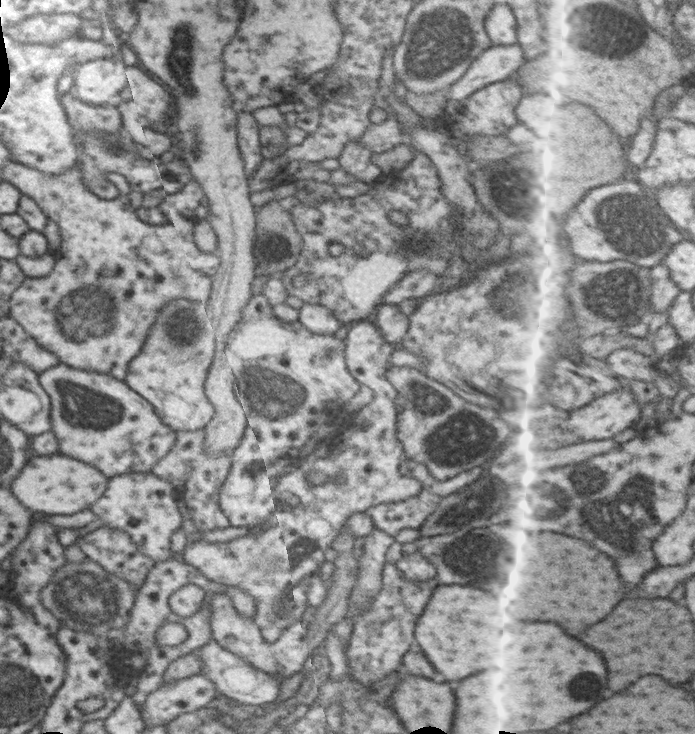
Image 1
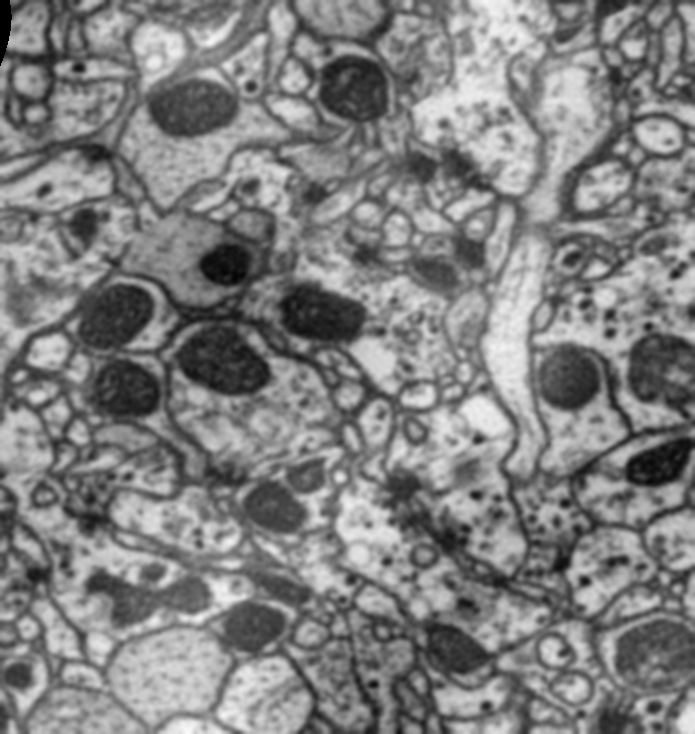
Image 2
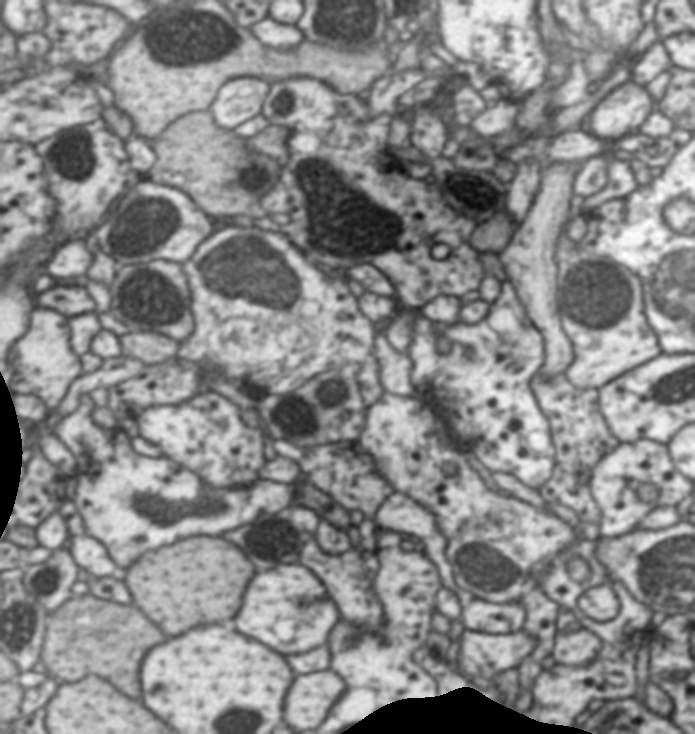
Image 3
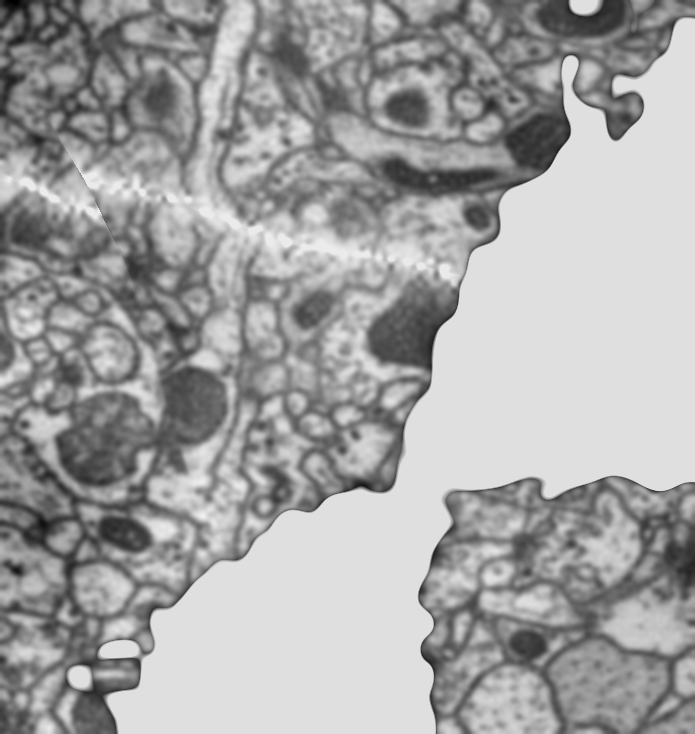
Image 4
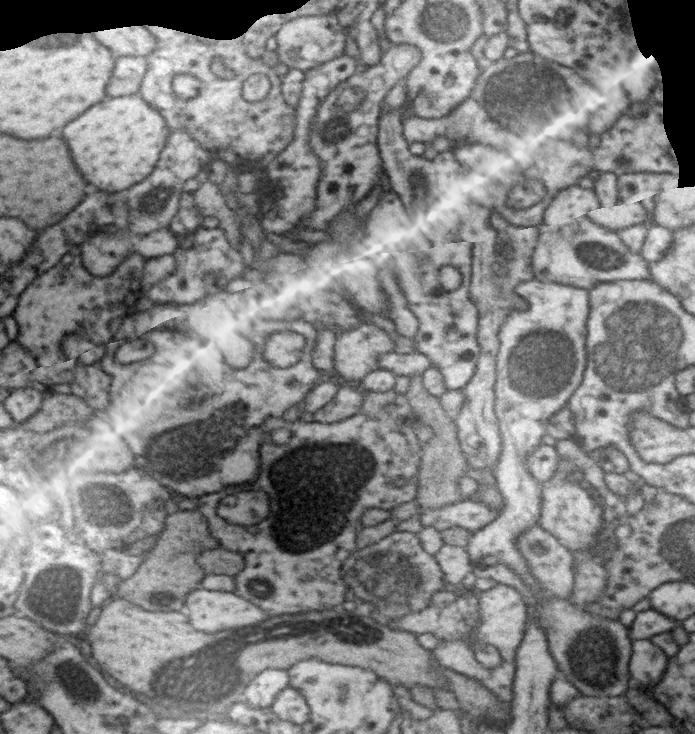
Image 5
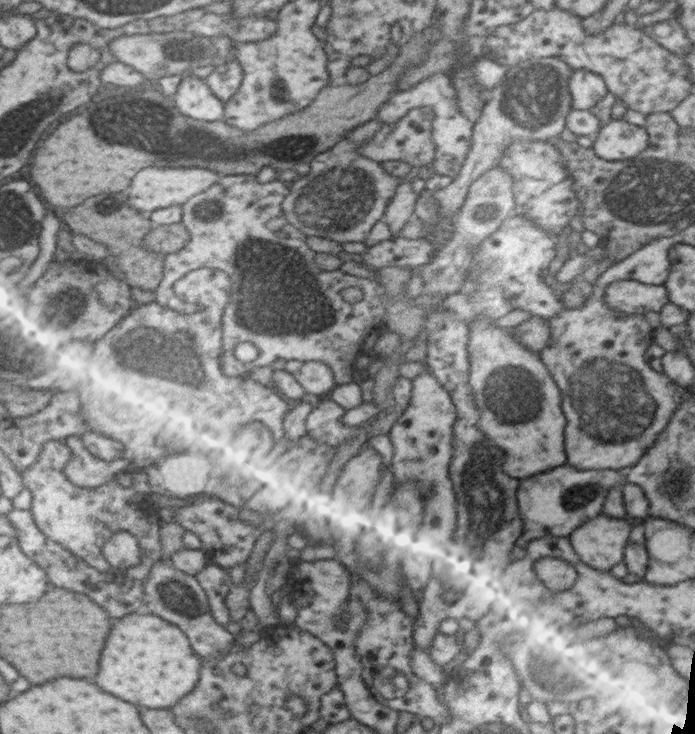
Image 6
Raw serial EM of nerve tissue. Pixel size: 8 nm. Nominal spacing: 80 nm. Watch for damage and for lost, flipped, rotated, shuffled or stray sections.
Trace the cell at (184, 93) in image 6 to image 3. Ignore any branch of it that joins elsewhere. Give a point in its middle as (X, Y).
(283, 37)

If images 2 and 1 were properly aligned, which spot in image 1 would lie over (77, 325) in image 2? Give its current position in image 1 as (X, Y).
(670, 236)

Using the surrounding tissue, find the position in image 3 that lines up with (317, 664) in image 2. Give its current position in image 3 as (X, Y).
(342, 577)

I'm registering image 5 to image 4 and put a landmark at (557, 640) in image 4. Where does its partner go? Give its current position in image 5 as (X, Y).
(84, 215)

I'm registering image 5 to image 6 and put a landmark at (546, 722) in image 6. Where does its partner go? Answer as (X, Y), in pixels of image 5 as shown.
(502, 41)

